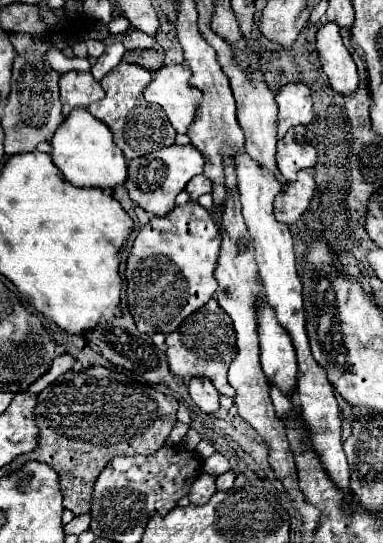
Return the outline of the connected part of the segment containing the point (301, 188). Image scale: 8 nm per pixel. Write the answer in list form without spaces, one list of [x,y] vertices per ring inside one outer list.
[[[299,172],[297,180],[287,184],[281,194],[275,198],[275,212],[277,220],[283,224],[293,224],[299,216],[307,210],[309,200],[315,190],[315,180],[311,172]]]

